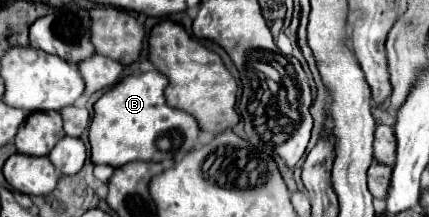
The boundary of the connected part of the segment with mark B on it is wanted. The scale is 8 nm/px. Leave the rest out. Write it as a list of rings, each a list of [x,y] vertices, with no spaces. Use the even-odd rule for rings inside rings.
[[[158,70],[126,76],[94,104],[94,118],[88,128],[92,146],[90,160],[94,164],[118,168],[134,160],[182,160],[186,152],[190,152],[190,146],[196,142],[200,130],[190,114],[166,106],[166,84],[166,76],[162,76]]]

